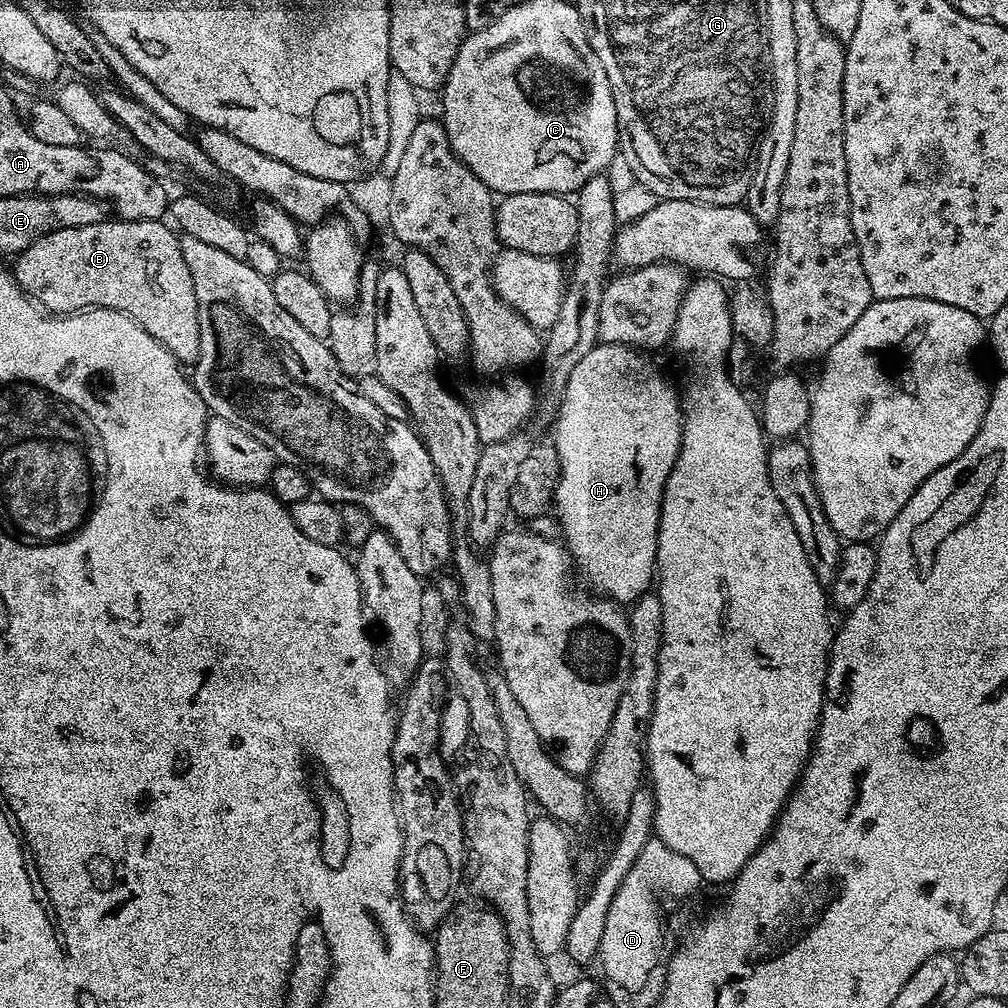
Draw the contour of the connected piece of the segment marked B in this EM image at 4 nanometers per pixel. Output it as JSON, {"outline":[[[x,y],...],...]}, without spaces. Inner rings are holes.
{"outline":[[[109,218],[103,220],[101,224],[94,226],[78,226],[77,228],[67,228],[66,230],[54,230],[34,246],[30,246],[26,251],[19,253],[15,257],[14,275],[16,284],[22,289],[24,295],[31,298],[45,313],[48,314],[75,314],[90,308],[112,308],[116,312],[125,312],[126,315],[132,316],[146,334],[150,334],[158,342],[166,346],[166,350],[172,353],[175,360],[181,362],[194,362],[198,358],[200,343],[198,342],[198,298],[194,298],[194,278],[190,278],[190,269],[182,258],[182,246],[180,245],[180,236],[177,235],[164,220],[121,220],[119,218]]]}

